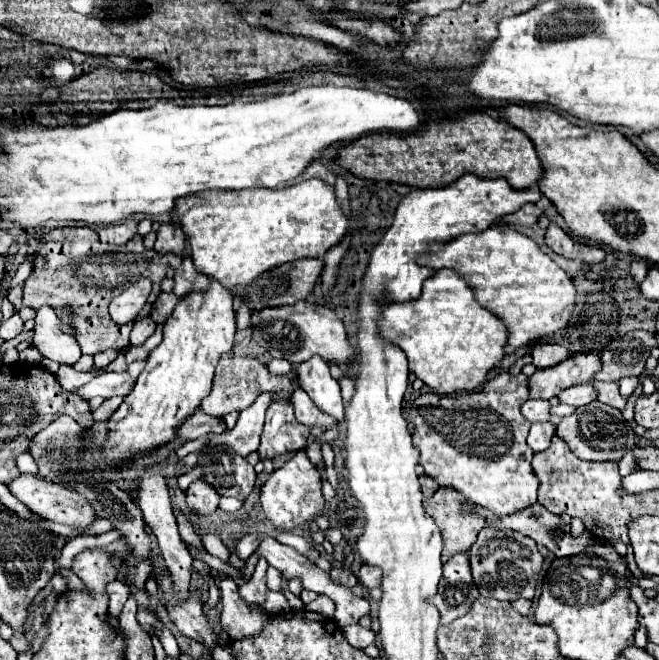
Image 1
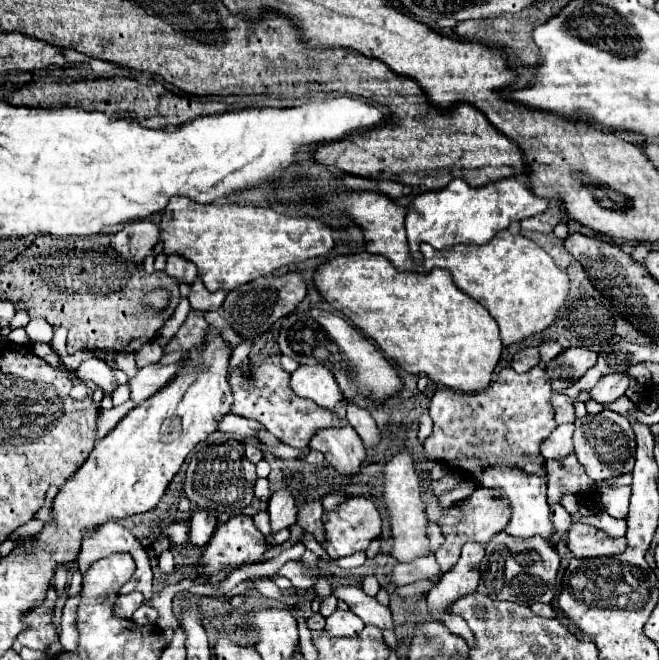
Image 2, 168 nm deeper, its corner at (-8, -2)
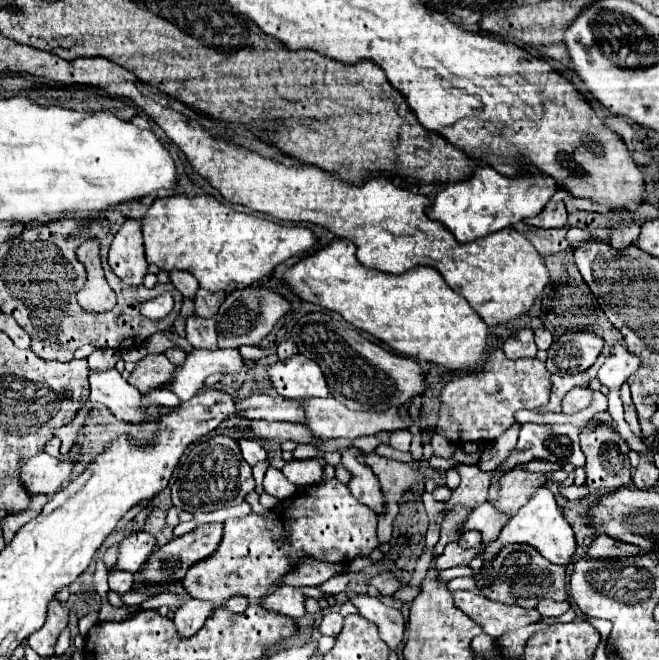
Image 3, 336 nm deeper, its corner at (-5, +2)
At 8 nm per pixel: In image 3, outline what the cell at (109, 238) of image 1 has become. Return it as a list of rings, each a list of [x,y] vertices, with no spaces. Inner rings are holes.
[[[127,219],[113,237],[109,249],[109,265],[113,273],[127,285],[141,285],[147,275],[147,261],[143,255],[141,221]]]

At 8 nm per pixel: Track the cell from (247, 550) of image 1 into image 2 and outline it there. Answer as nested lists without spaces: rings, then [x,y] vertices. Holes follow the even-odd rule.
[[[280,489],[276,491],[270,501],[268,501],[268,513],[270,513],[270,535],[266,535],[266,541],[272,545],[272,539],[274,535],[284,529],[284,527],[290,527],[294,521],[296,521],[296,503],[294,503],[294,497],[290,491],[286,489]]]

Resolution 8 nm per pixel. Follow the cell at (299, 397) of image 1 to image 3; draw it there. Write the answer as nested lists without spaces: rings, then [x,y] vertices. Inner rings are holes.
[[[349,447],[349,451],[343,453],[343,465],[353,475],[349,481],[349,489],[359,499],[359,503],[367,505],[377,515],[381,515],[381,513],[385,513],[385,499],[383,499],[381,485],[375,479],[373,471],[367,465],[359,463],[359,459],[357,459],[359,453],[361,451],[357,447]]]

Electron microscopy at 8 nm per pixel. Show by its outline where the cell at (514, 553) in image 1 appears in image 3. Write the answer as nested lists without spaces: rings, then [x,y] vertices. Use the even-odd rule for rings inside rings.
[[[507,545],[501,549],[497,559],[485,565],[481,573],[473,573],[469,567],[453,567],[441,573],[443,579],[453,579],[459,575],[473,575],[485,597],[505,603],[505,605],[519,605],[525,609],[537,607],[541,599],[553,599],[553,601],[567,601],[567,589],[565,589],[565,567],[549,563],[539,551],[535,551],[529,545]]]

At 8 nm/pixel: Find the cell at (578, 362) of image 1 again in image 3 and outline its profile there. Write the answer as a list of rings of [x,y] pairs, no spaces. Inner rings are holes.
[[[593,333],[561,335],[549,347],[549,373],[581,373],[589,369],[603,349],[603,339]]]

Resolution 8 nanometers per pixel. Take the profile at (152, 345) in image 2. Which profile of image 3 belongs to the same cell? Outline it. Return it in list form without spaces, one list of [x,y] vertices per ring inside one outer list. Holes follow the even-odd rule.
[[[161,353],[161,355],[147,355],[145,359],[137,361],[135,371],[127,379],[133,387],[137,387],[143,395],[163,389],[165,383],[169,383],[169,375],[173,375],[173,363]]]

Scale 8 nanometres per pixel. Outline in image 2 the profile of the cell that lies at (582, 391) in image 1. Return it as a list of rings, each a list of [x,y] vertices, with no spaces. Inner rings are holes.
[[[610,373],[606,377],[602,377],[596,387],[590,389],[590,399],[608,405],[614,403],[616,399],[620,399],[624,395],[624,391],[628,389],[628,375],[624,373]]]

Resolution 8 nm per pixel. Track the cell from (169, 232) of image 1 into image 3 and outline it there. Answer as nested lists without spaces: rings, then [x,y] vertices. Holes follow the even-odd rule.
[[[171,271],[169,275],[171,275],[171,283],[181,291],[183,297],[189,297],[189,299],[195,297],[195,293],[199,289],[199,283],[191,273],[187,273],[187,271]]]

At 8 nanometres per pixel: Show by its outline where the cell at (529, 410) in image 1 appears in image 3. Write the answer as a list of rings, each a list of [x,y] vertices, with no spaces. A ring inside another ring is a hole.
[[[589,387],[571,389],[569,395],[565,395],[565,399],[563,399],[563,413],[577,413],[577,411],[581,411],[581,409],[591,405],[591,399],[593,399],[593,391]]]

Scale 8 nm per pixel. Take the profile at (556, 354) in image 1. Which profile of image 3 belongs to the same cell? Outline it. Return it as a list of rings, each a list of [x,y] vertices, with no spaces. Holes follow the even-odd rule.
[[[535,329],[535,343],[539,349],[547,349],[553,343],[553,335],[547,329]]]

